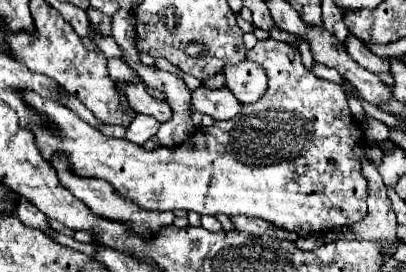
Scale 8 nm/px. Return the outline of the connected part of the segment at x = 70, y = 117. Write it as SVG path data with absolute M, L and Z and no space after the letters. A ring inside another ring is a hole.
M275 39L257 41L257 45L255 45L251 51L247 51L247 59L259 63L259 65L267 71L267 75L269 75L269 89L267 89L267 93L265 93L257 103L253 103L253 105L243 105L243 113L241 113L239 117L233 117L233 119L229 119L229 121L215 121L215 125L211 125L211 127L197 129L197 131L189 137L189 141L181 143L179 147L171 147L171 149L169 149L169 147L159 147L159 149L155 149L155 151L147 151L147 149L143 149L143 147L139 147L139 145L133 145L133 143L125 141L125 139L105 137L99 129L91 127L91 125L85 123L77 113L69 111L67 107L63 107L63 105L57 103L57 101L43 99L43 97L39 97L37 93L33 93L33 91L29 91L29 89L25 89L25 93L21 93L21 97L25 99L25 105L29 105L33 111L37 111L39 115L45 117L45 123L43 123L43 125L31 121L31 123L29 123L29 129L31 129L31 133L35 135L35 143L37 143L37 147L39 147L39 151L41 151L41 155L43 155L43 159L45 159L47 163L51 163L55 155L61 155L61 153L63 153L63 155L69 159L69 167L71 167L71 171L73 171L75 175L79 175L79 177L97 177L97 179L103 179L103 181L111 183L121 195L129 197L133 203L141 205L143 209L157 209L157 211L185 209L185 211L197 211L199 215L225 213L225 215L229 215L229 217L233 217L233 215L261 217L261 219L265 219L265 221L269 221L269 223L273 223L273 225L281 225L281 227L287 229L287 231L295 231L295 233L301 235L301 237L321 237L321 235L325 235L325 233L341 233L345 227L351 227L351 225L355 225L357 221L365 219L365 215L367 215L367 203L365 203L365 201L367 201L367 181L361 177L361 169L359 169L361 165L359 165L359 161L357 161L357 157L363 155L363 137L361 137L359 127L353 125L353 115L351 115L351 109L349 109L349 105L347 105L347 97L345 97L345 93L343 93L343 87L333 87L329 81L315 77L311 71L307 71L307 69L303 67L301 55L299 55L297 49L293 49L293 47L289 47L289 45L281 43L281 41L275 41ZM271 125L285 127L289 133L287 133L287 131L281 131L281 129L277 129L277 131L275 131L275 129L267 129L267 127L271 127ZM281 133L285 133L285 137L283 137L279 143L275 143L273 147L271 147L269 143L267 143L267 145L263 143L263 141L271 141L273 135L281 135Z

